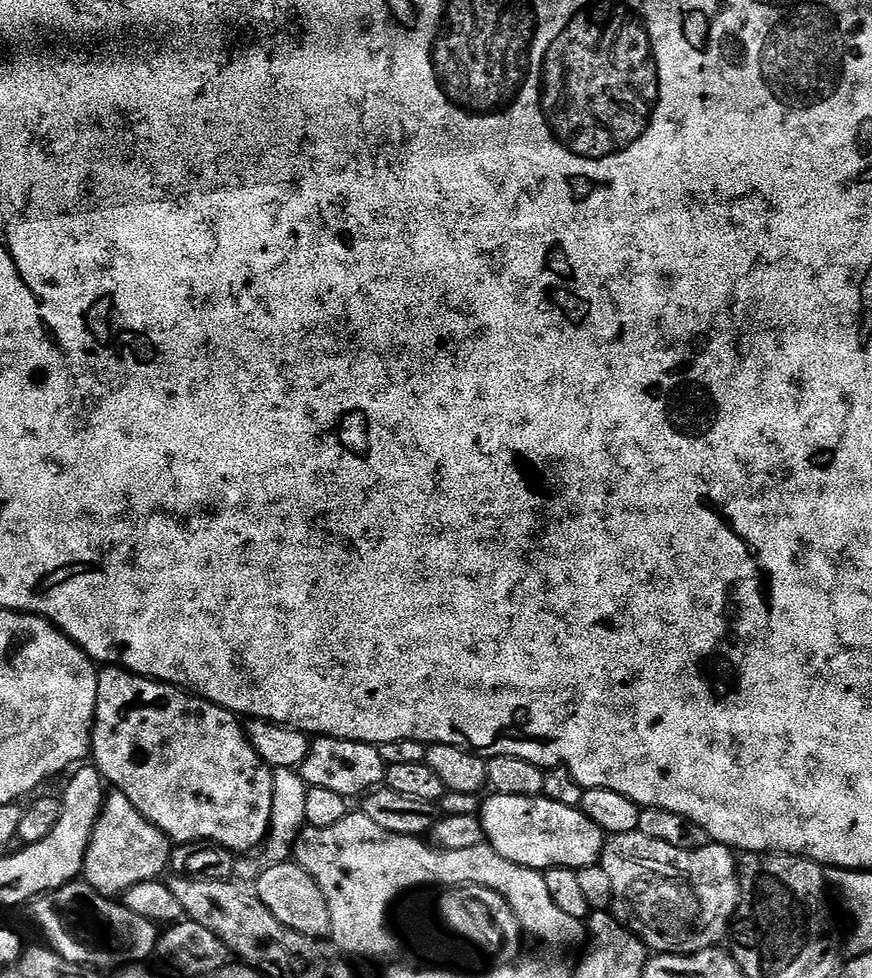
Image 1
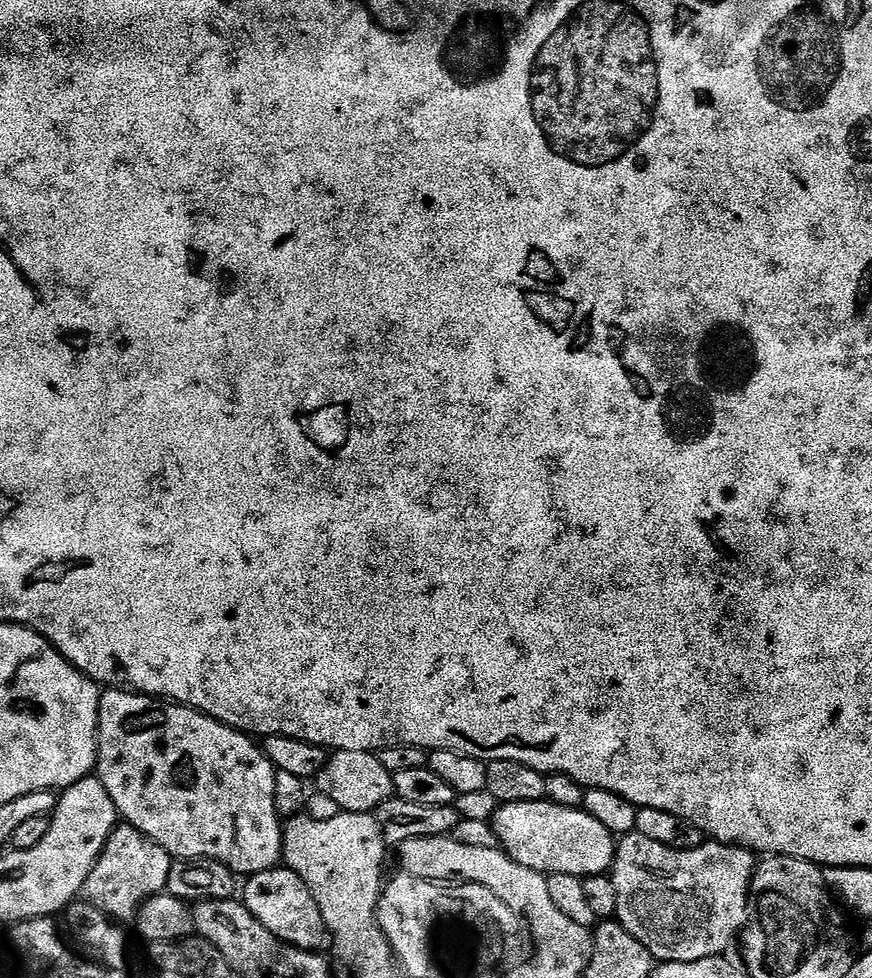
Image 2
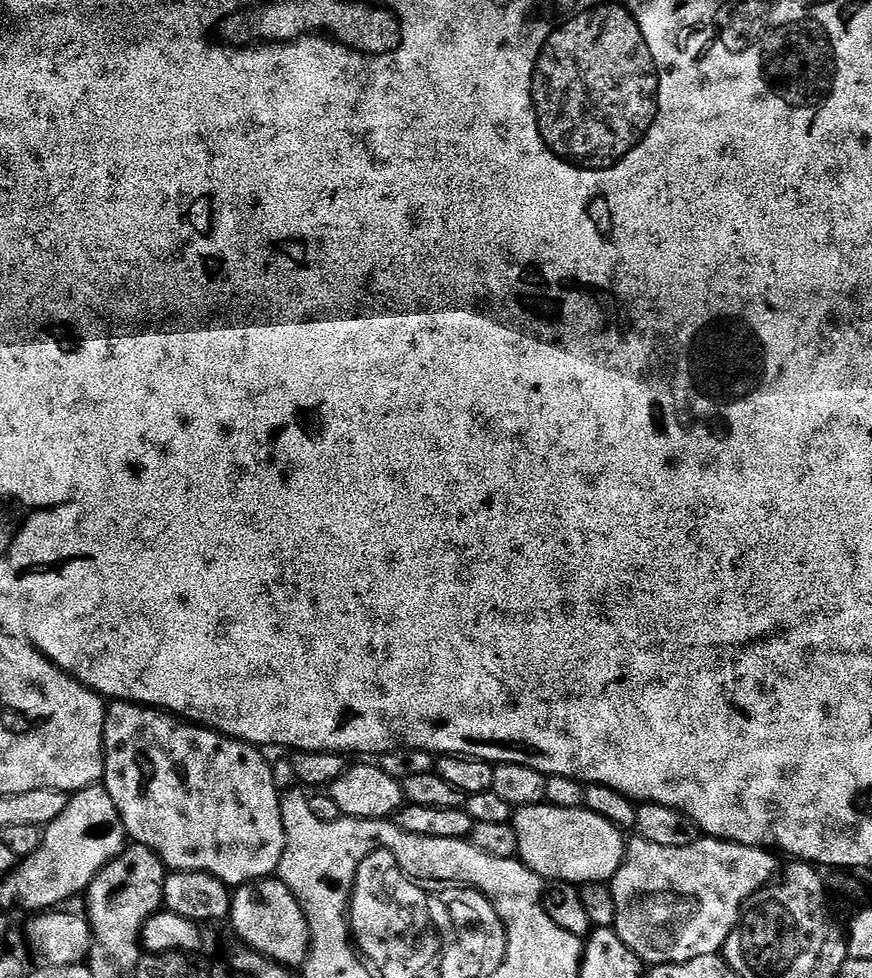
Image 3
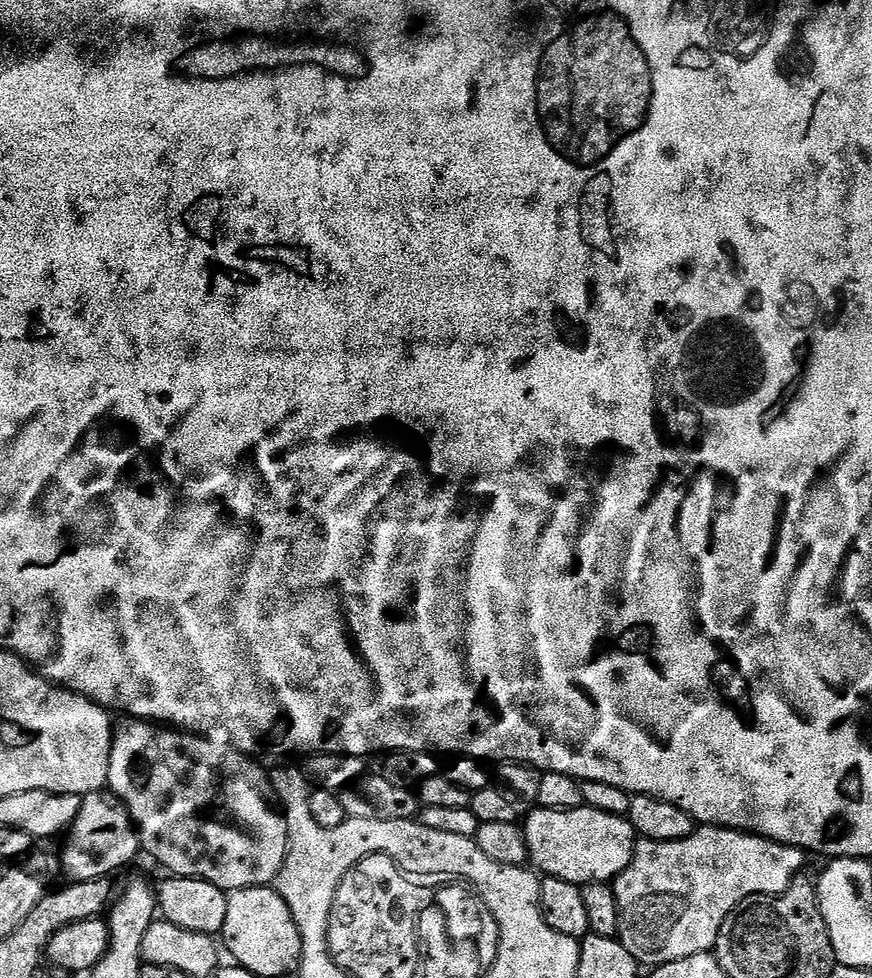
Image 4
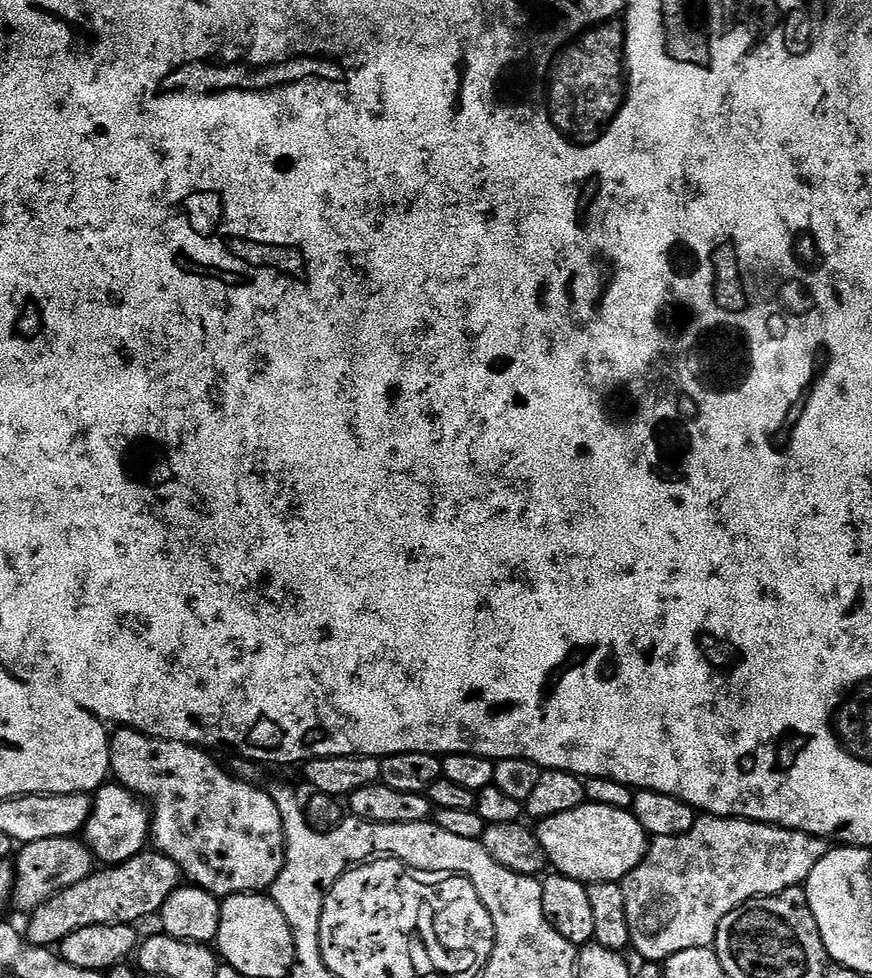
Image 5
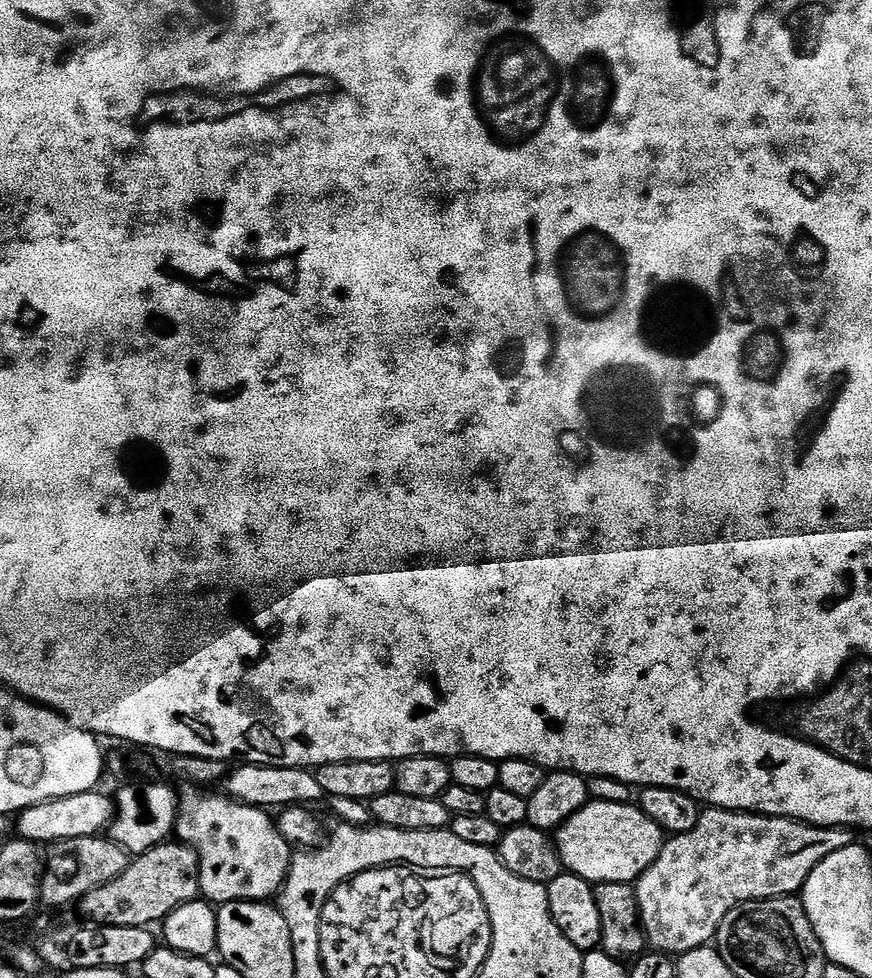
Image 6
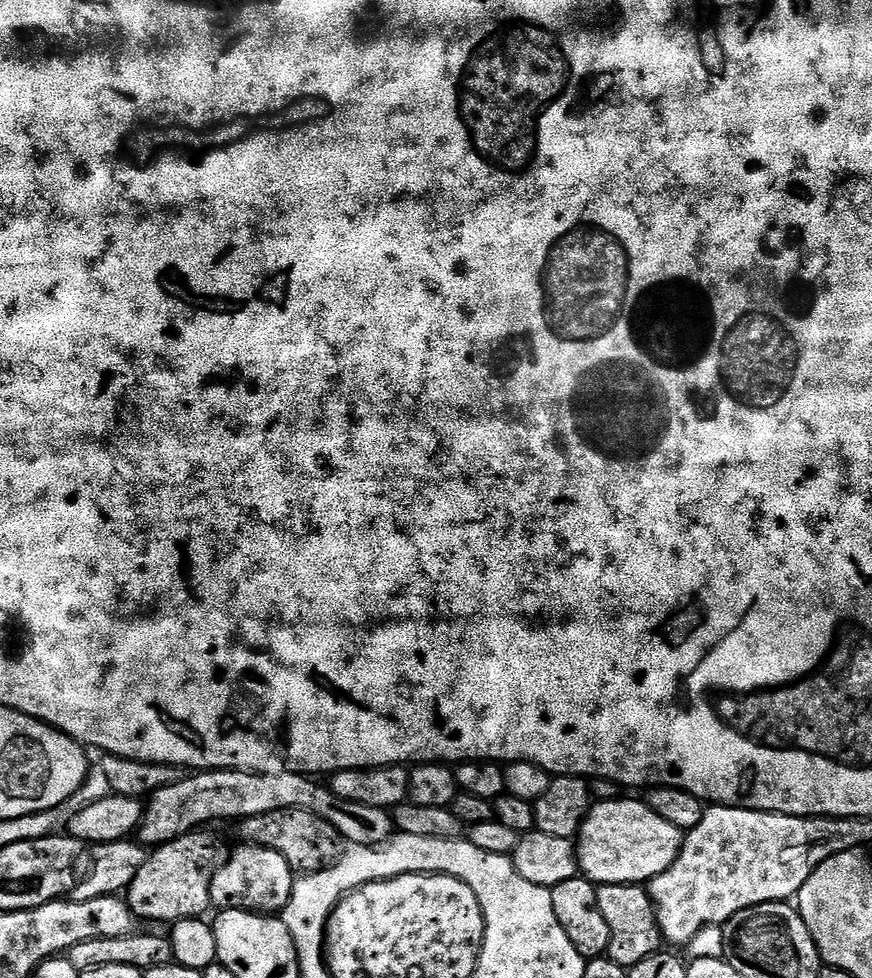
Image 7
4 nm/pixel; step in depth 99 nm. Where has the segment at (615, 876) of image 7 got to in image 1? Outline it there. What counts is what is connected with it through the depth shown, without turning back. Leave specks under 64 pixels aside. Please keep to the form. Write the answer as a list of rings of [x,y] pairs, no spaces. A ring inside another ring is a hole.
[[[489,795],[489,800],[483,801],[478,813],[484,827],[484,838],[488,847],[492,848],[502,858],[514,862],[518,866],[534,868],[537,872],[545,873],[550,868],[590,868],[601,863],[606,834],[586,813],[579,808],[562,806],[562,802],[548,800],[544,795],[534,798],[510,798],[509,796]]]

